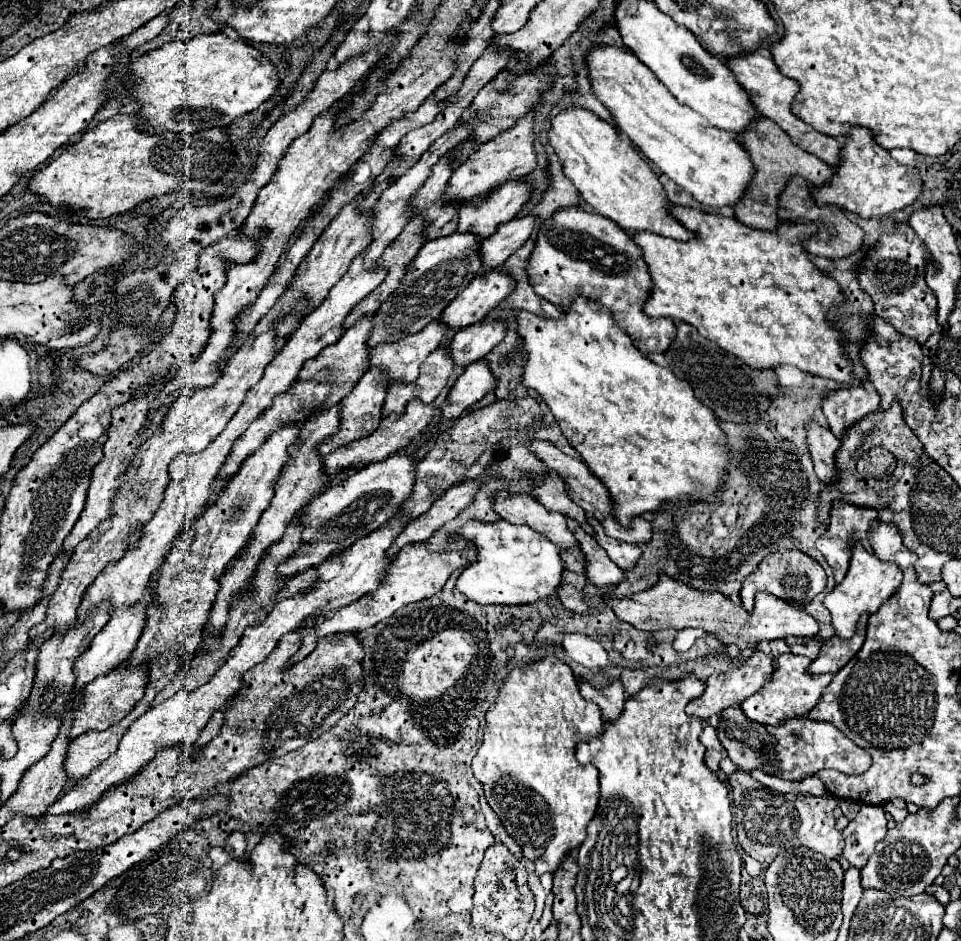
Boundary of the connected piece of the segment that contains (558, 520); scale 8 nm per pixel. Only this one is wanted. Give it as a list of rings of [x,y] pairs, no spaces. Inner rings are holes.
[[[501,490],[495,494],[495,512],[511,524],[527,524],[561,550],[579,546],[577,538],[567,528],[567,518],[559,512],[549,512],[533,496],[509,496]]]

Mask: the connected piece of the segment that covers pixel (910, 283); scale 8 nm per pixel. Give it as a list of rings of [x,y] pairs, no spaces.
[[[905,224],[899,226],[897,234],[883,234],[875,250],[859,262],[859,284],[873,298],[875,314],[921,345],[933,332],[941,330],[937,322],[937,298],[925,284],[925,262],[927,250],[923,250],[923,242],[919,242],[917,234]]]

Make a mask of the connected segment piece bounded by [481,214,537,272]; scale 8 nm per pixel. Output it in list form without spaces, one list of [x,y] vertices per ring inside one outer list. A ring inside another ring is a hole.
[[[531,214],[519,216],[519,218],[513,218],[501,224],[495,234],[485,238],[481,246],[483,250],[483,270],[481,272],[503,266],[503,262],[529,240],[535,222],[537,218]]]

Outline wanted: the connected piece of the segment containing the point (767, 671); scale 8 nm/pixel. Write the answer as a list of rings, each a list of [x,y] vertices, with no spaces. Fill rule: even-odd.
[[[757,650],[757,652],[753,652],[751,658],[747,658],[741,664],[741,668],[729,670],[725,674],[713,674],[713,676],[709,676],[709,680],[705,682],[705,694],[701,698],[697,698],[695,702],[687,704],[687,714],[693,716],[693,718],[699,718],[701,722],[707,722],[709,716],[721,714],[729,706],[739,706],[751,694],[759,692],[767,682],[771,682],[771,676],[773,676],[773,658],[769,654]]]

